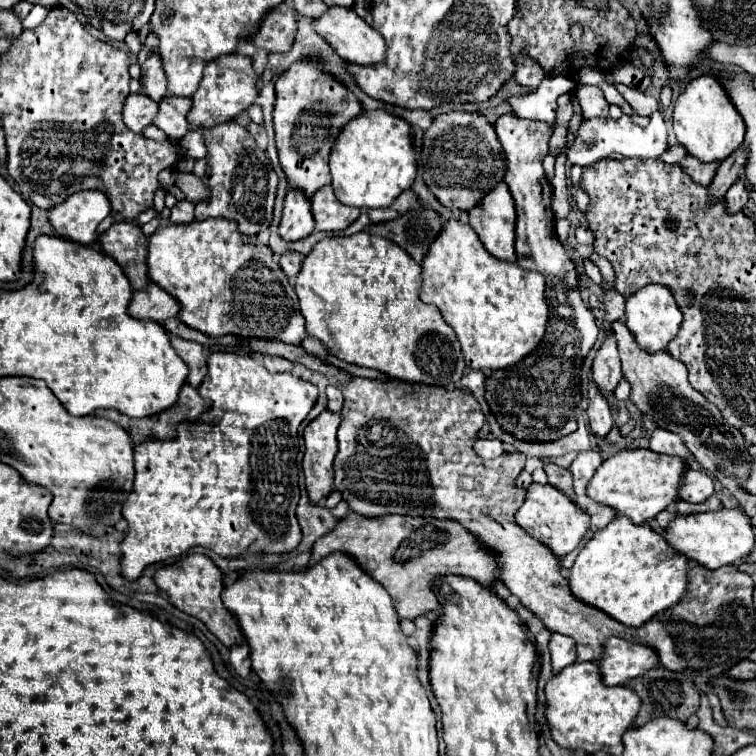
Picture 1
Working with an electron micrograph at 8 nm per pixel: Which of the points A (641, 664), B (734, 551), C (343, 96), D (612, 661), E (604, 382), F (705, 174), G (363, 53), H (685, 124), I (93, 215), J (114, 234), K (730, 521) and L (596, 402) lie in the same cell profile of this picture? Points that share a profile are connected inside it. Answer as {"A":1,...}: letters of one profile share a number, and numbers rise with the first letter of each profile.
{"A":1,"B":2,"C":3,"D":1,"E":4,"F":5,"G":6,"H":7,"I":8,"J":9,"K":2,"L":10}

